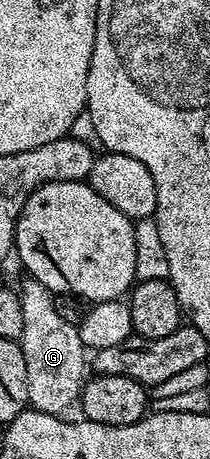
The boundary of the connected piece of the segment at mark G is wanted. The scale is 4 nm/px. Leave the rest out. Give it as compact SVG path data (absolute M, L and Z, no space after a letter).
M28 277L25 280L25 283L18 287L22 301L22 337L18 342L26 357L28 402L37 411L63 416L68 413L64 411L77 406L80 392L84 389L86 348L79 326L73 320L58 314L54 293L37 279Z

